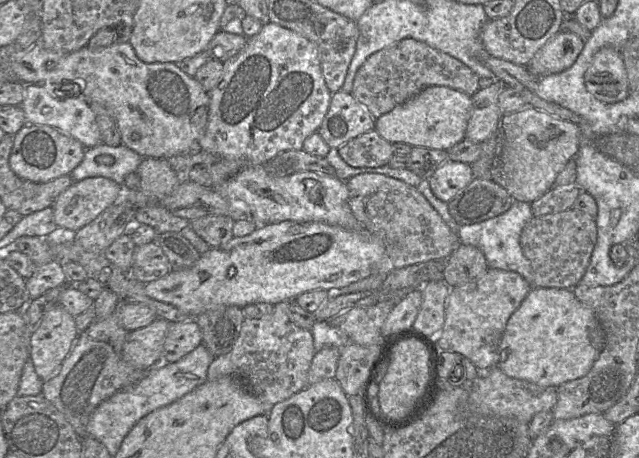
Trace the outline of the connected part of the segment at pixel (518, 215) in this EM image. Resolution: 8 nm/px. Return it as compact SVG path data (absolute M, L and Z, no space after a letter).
M423 179L416 189L440 214L444 222L457 233L460 243L478 247L483 252L489 268L516 272L532 286L533 272L531 264L524 256L520 245L522 230L534 217L530 203L514 200L511 207L498 216L474 224L459 225L451 216L448 209L448 203L440 200L434 195L428 179Z

